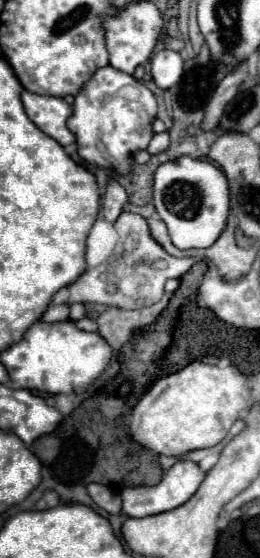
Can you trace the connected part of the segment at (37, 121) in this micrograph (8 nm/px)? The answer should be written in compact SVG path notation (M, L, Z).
M24 89L22 103L24 103L26 115L32 119L32 123L38 129L42 129L46 135L56 139L62 147L74 143L74 135L66 127L66 119L72 113L72 107L62 97L36 95Z

